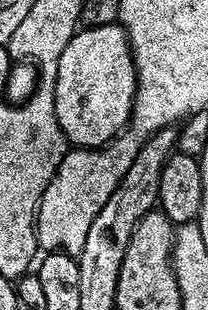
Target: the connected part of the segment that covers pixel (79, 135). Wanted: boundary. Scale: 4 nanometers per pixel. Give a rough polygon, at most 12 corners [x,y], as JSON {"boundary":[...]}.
{"boundary":[[76,31],[57,61],[57,125],[90,149],[131,119],[131,42]]}

